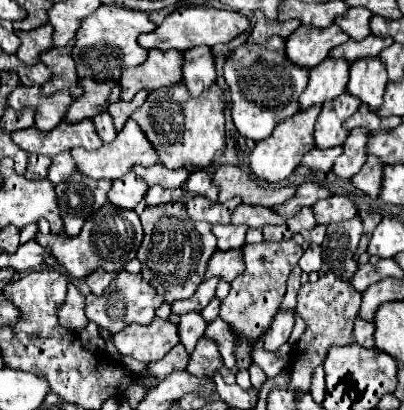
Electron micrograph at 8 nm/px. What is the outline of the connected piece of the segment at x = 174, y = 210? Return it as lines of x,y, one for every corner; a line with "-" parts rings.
182,201
148,205
148,213
140,215
144,233
152,237
152,241
142,241
138,251
138,261
142,263
142,277
166,299
166,303
174,303
178,299
190,299
198,285
204,281
204,271
208,259
216,251
216,237
212,233
212,225
206,221
192,221
184,209

